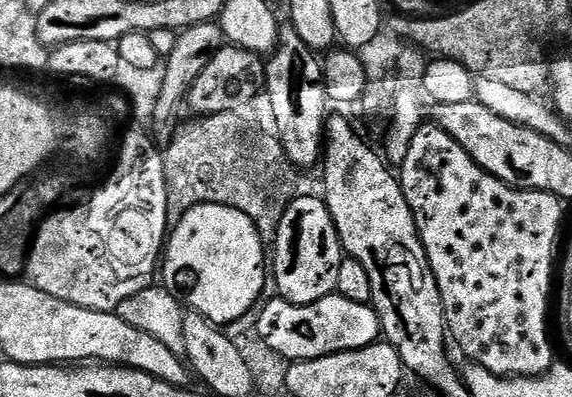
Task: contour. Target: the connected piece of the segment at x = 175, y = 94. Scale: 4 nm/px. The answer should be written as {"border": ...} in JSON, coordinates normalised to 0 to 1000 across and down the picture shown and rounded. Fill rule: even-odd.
{"border":[[[379,58],[343,63],[332,73],[311,81],[306,128],[299,128],[299,139],[287,146],[285,154],[285,224],[278,237],[264,307],[264,343],[276,368],[287,370],[299,360],[302,332],[308,330],[313,312],[309,272],[320,264],[320,257],[329,247],[330,222],[341,209],[341,199],[348,199],[355,169],[362,169],[362,159],[393,111],[393,83],[386,73],[385,60]]]}

